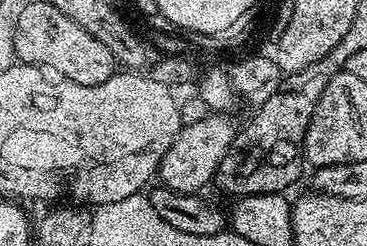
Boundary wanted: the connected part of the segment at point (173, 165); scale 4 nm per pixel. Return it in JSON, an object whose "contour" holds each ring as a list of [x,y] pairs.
{"contour":[[[211,112],[203,120],[199,120],[196,124],[191,124],[182,127],[179,136],[176,137],[175,142],[171,148],[167,150],[167,154],[161,161],[157,176],[162,185],[171,188],[172,191],[177,191],[180,194],[200,193],[205,186],[212,183],[216,177],[216,172],[219,164],[223,160],[223,156],[230,150],[231,144],[234,142],[234,136],[237,131],[236,124],[233,124],[234,119],[228,115]]]}

